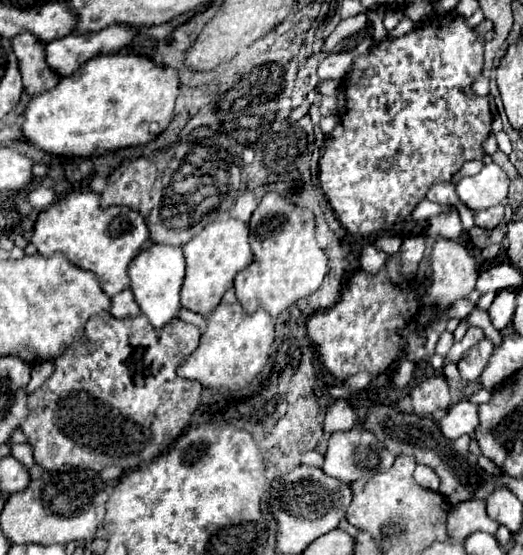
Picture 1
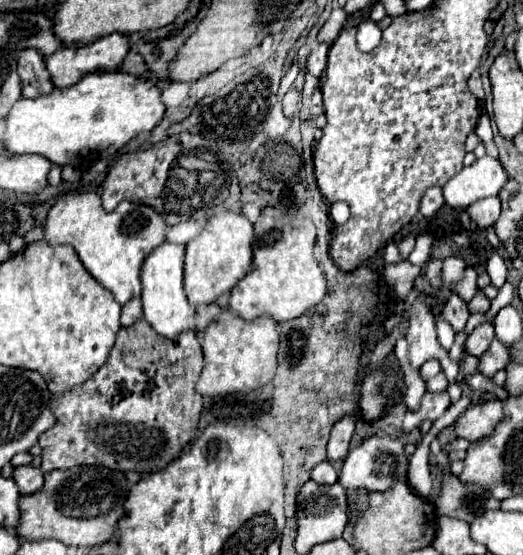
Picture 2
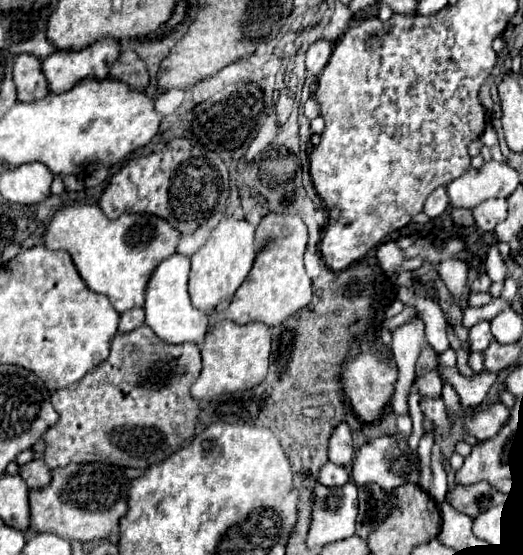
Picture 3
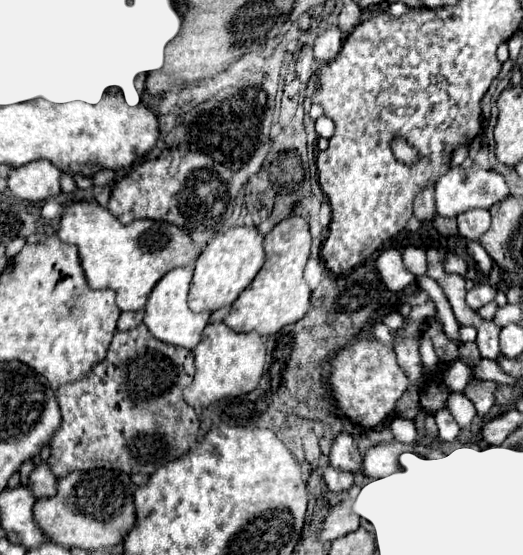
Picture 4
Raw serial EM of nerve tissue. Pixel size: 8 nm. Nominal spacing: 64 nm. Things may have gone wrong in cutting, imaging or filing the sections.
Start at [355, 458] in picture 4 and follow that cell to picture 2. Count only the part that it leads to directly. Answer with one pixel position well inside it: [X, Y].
[341, 435]

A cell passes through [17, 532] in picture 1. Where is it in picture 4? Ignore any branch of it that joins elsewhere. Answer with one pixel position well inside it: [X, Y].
[92, 511]

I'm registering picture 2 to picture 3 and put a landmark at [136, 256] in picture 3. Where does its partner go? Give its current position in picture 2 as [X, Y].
[134, 248]

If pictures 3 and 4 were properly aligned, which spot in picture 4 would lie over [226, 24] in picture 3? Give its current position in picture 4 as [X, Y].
[224, 19]

